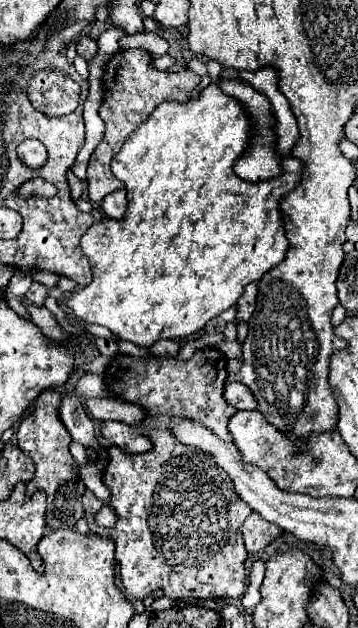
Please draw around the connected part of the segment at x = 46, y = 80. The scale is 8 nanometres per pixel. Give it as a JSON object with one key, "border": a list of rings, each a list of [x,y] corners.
{"border":[[[41,70],[31,76],[27,96],[33,108],[47,116],[63,116],[77,108],[81,86],[63,70]]]}

